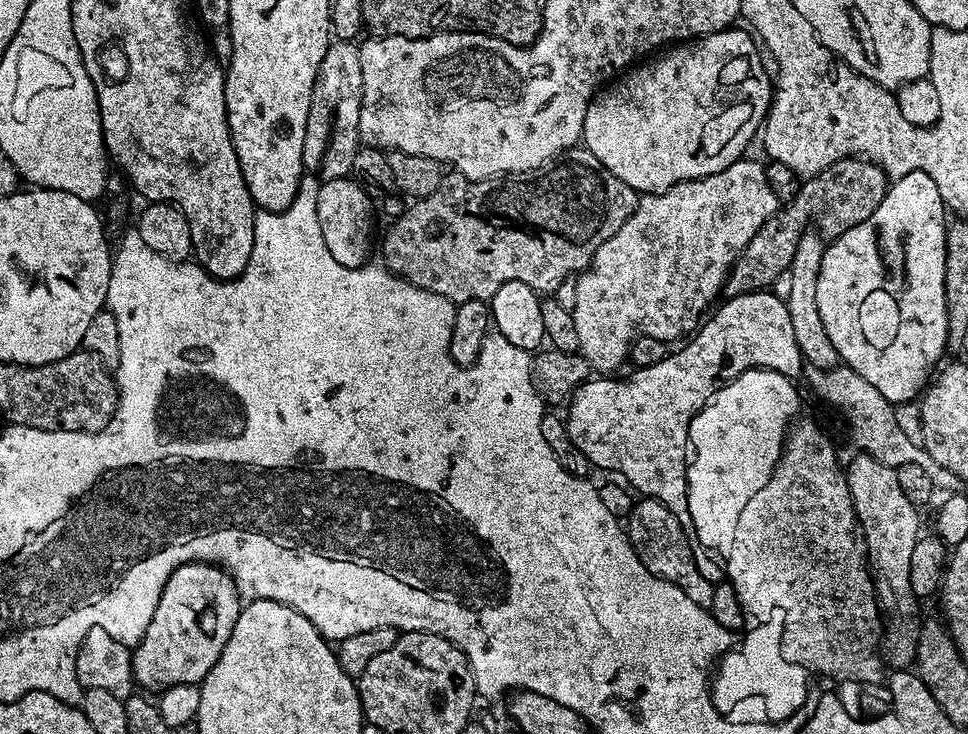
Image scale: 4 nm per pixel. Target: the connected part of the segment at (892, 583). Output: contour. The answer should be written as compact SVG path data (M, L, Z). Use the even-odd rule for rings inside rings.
M863 454L853 455L853 460L846 464L846 475L848 477L848 489L854 502L856 519L859 531L862 533L862 543L866 549L868 566L872 579L876 586L876 602L882 613L882 652L888 655L888 660L896 670L904 670L916 659L916 643L922 623L920 616L921 601L910 590L910 557L914 555L914 546L922 535L920 529L920 516L917 505L902 494L902 486L898 486L898 474L896 469L878 462L874 458Z

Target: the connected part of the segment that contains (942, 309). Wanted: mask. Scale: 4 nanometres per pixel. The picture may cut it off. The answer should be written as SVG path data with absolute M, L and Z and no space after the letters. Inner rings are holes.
M925 172L895 177L874 214L824 249L817 292L822 326L826 326L830 342L834 342L837 357L862 374L862 378L894 406L915 401L945 359L948 346L945 274L946 209L938 186L934 186L934 178Z

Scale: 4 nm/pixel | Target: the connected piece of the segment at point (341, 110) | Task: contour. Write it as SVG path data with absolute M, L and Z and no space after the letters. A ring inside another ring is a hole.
M333 39L326 50L326 58L322 58L322 66L318 66L318 74L314 82L314 90L310 98L310 118L306 118L306 138L302 142L302 162L304 171L310 177L317 176L317 181L343 180L351 173L356 149L361 147L358 118L362 104L362 62L360 49L348 40Z

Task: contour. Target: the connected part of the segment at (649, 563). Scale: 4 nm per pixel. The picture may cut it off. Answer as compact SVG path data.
M640 498L637 501L628 516L628 524L626 520L626 531L628 541L638 554L642 566L646 566L650 574L678 586L678 590L682 590L682 594L686 594L690 602L698 602L698 606L711 609L714 586L706 578L702 578L690 550L690 537L682 530L678 518L674 518L674 514L670 514L670 510L666 510L660 500Z

